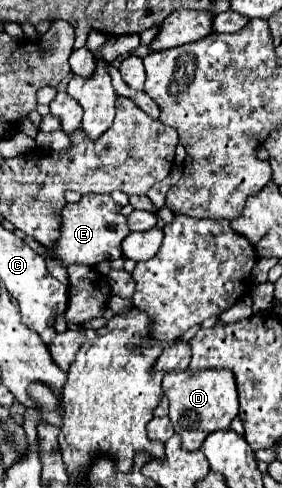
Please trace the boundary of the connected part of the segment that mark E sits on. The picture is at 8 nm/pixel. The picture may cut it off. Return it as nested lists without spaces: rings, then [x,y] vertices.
[[[86,194],[80,202],[66,204],[62,208],[62,224],[60,224],[60,238],[52,250],[46,254],[52,260],[62,262],[64,266],[70,264],[86,264],[96,266],[100,260],[106,258],[120,258],[122,248],[120,242],[130,234],[126,216],[120,214],[122,206],[116,204],[108,194]]]

